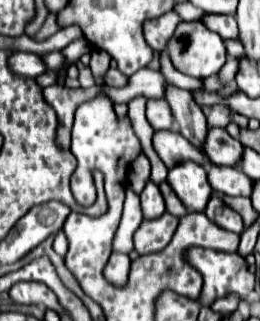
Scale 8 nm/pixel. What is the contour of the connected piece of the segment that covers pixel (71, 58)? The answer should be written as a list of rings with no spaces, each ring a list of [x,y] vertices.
[[[80,37],[80,39],[72,41],[68,47],[64,47],[62,53],[66,53],[66,61],[68,61],[68,65],[72,65],[72,63],[78,61],[84,53],[90,53],[90,45],[88,45],[88,41],[86,41],[84,37]]]

